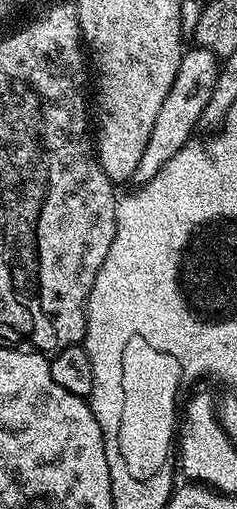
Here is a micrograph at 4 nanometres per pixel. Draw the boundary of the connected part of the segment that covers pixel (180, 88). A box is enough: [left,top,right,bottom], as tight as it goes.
[132,48,219,184]

